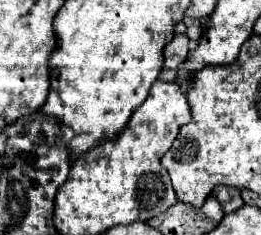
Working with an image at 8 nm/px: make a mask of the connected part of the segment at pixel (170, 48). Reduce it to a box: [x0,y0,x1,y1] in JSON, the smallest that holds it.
[159,35,189,81]

